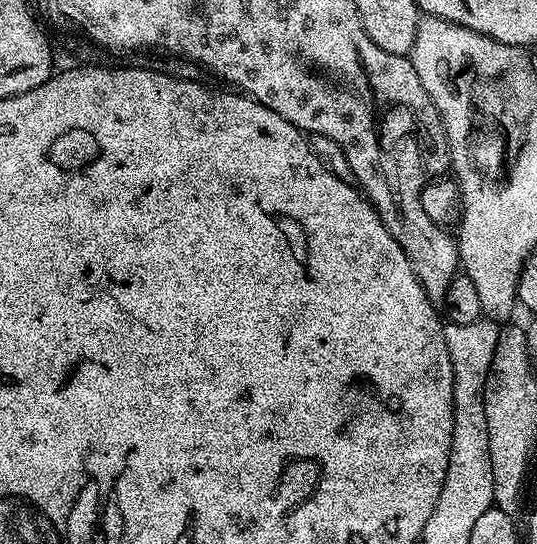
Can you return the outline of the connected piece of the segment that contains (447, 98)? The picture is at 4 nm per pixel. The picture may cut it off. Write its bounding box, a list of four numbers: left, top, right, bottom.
[409,16,521,149]

